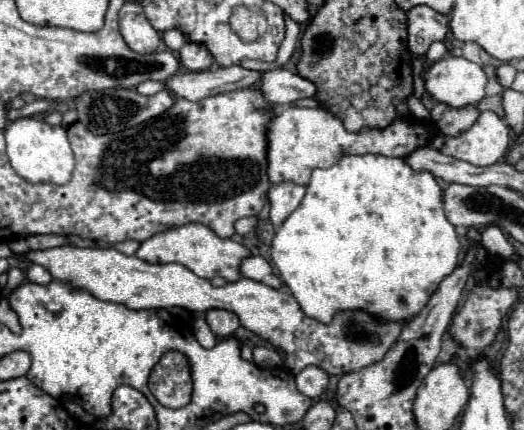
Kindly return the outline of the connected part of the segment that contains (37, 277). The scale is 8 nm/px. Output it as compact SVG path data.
M33 264L33 266L27 270L27 278L29 278L29 282L41 284L41 286L45 286L45 284L51 282L49 272L47 272L43 266L37 266L37 264Z

